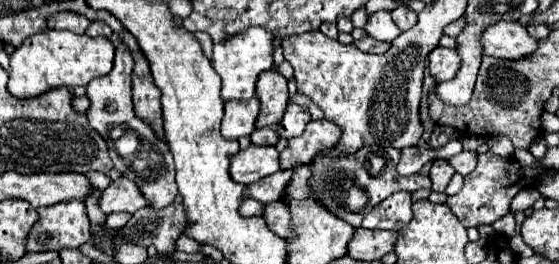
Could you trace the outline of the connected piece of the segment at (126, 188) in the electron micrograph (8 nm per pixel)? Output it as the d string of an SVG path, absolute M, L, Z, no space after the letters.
M120 177L102 191L98 205L100 205L102 213L106 213L106 215L120 213L120 211L126 211L132 215L136 209L148 207L148 201L144 201L144 195L136 189L136 185L132 181L128 181L126 177Z

